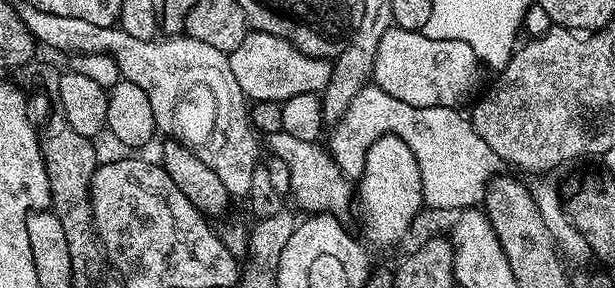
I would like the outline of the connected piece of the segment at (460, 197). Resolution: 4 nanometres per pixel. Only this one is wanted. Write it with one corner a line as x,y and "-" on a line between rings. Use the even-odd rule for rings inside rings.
367,85
347,105
347,113
332,128
333,136
327,142
327,150
332,155
339,169
351,181
360,180
365,174
365,162
367,153
375,141
384,135
397,135
407,145
411,145
411,153
419,161
419,173
421,174
421,184
423,185
423,203
426,208
438,207
441,211
449,211
452,207
456,209
476,208
484,200
485,192
491,180
498,174
497,171
503,166
501,156
495,154
491,145
475,133
472,122
468,118
461,116
460,110
452,107
416,107
407,105
407,101
399,101
387,93
383,93
376,85

